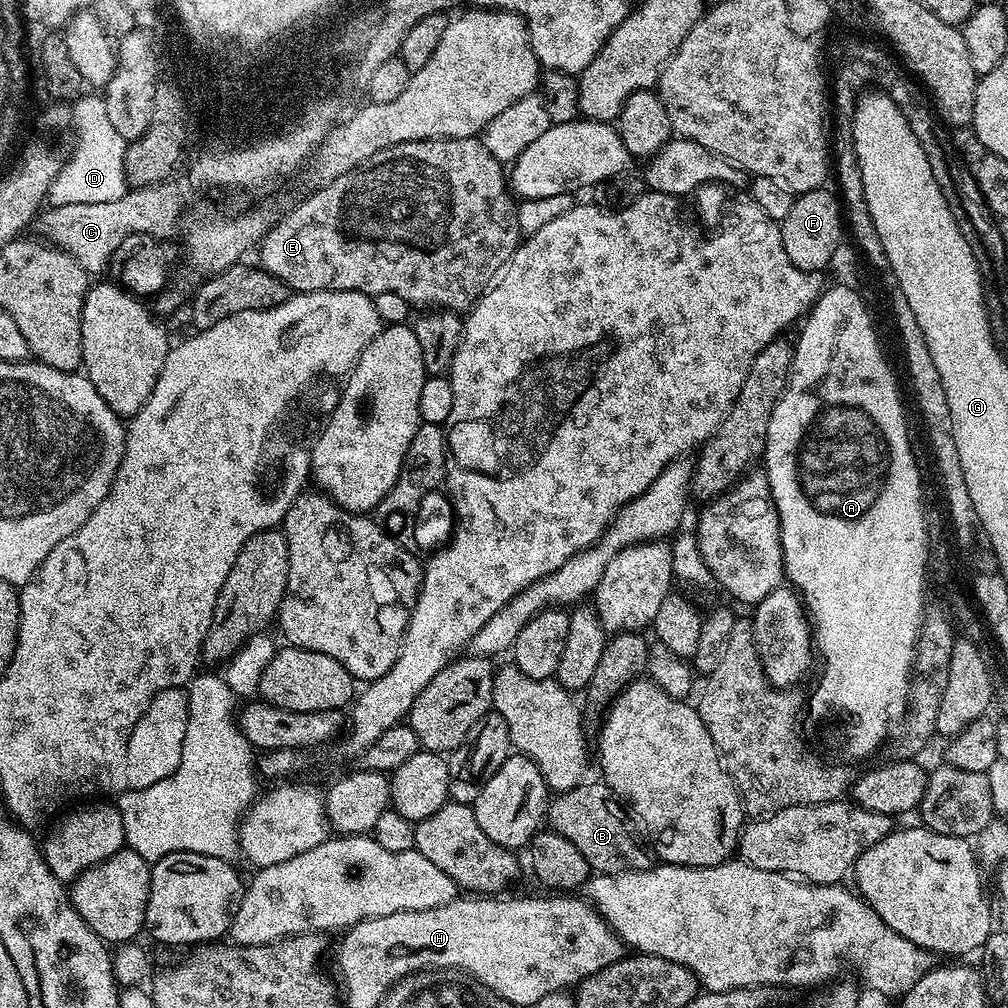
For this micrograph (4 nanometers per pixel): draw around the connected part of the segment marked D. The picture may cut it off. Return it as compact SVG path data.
M97 95L85 96L79 97L71 107L72 128L78 130L78 146L73 147L68 162L51 184L48 200L53 207L116 201L128 190L124 170L128 142L110 122L103 99Z

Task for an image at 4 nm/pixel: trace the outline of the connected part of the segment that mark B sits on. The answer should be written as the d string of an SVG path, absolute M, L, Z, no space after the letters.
M585 782L570 792L559 793L551 801L546 813L547 823L551 831L562 834L562 838L574 842L574 846L582 850L582 858L586 858L593 873L613 876L623 872L641 872L653 867L654 860L649 849L640 848L640 840L632 829L633 821L629 813L622 807L621 801L613 796L614 793L607 784Z

